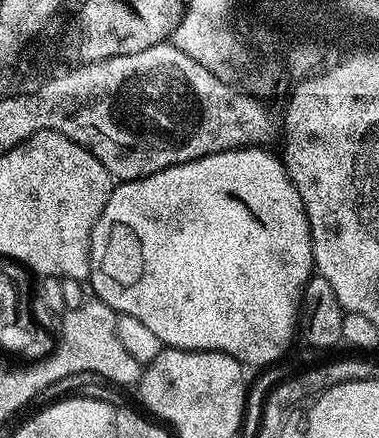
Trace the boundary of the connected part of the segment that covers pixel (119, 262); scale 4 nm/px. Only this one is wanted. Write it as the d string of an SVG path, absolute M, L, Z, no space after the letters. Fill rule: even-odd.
M264 147L231 149L190 163L166 167L149 177L137 181L121 181L115 186L92 232L92 271L90 286L99 300L105 301L117 313L133 317L145 325L165 346L173 349L198 349L210 353L225 353L245 367L268 367L279 362L279 357L292 345L292 336L298 333L300 296L308 278L313 276L312 232L304 210L304 200L298 195L294 183L288 178L283 160Z

